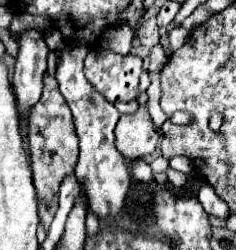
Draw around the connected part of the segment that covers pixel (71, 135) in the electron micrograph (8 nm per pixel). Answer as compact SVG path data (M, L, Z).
M45 75L45 87L39 103L31 109L29 125L27 125L27 139L29 139L29 151L31 151L31 167L33 167L33 183L37 189L37 195L43 201L51 201L53 195L59 193L61 181L65 175L73 173L75 163L79 159L79 143L77 135L71 123L71 111L57 87L57 81L53 75Z

